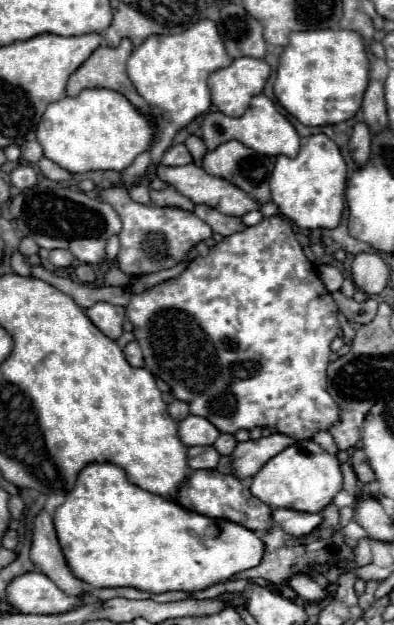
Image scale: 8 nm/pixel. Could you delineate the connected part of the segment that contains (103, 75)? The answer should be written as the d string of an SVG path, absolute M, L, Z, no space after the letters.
M123 38L117 48L101 46L97 48L69 78L67 82L67 96L77 96L85 88L109 88L117 90L119 94L125 94L139 110L149 112L149 104L137 94L135 86L127 78L125 66L129 60L129 54L133 52L133 44Z

